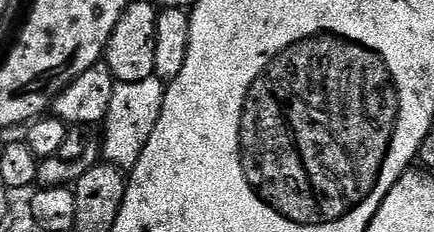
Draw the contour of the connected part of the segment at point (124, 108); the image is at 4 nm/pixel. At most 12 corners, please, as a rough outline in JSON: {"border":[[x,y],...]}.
{"border":[[115,83],[101,157],[133,169],[159,119],[165,83]]}

